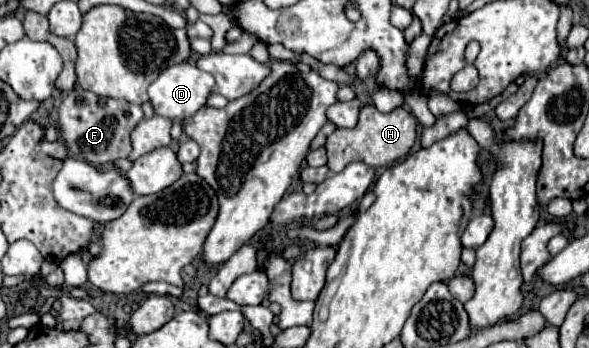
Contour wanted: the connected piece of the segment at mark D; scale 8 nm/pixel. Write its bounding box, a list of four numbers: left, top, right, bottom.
[148,62,214,120]

